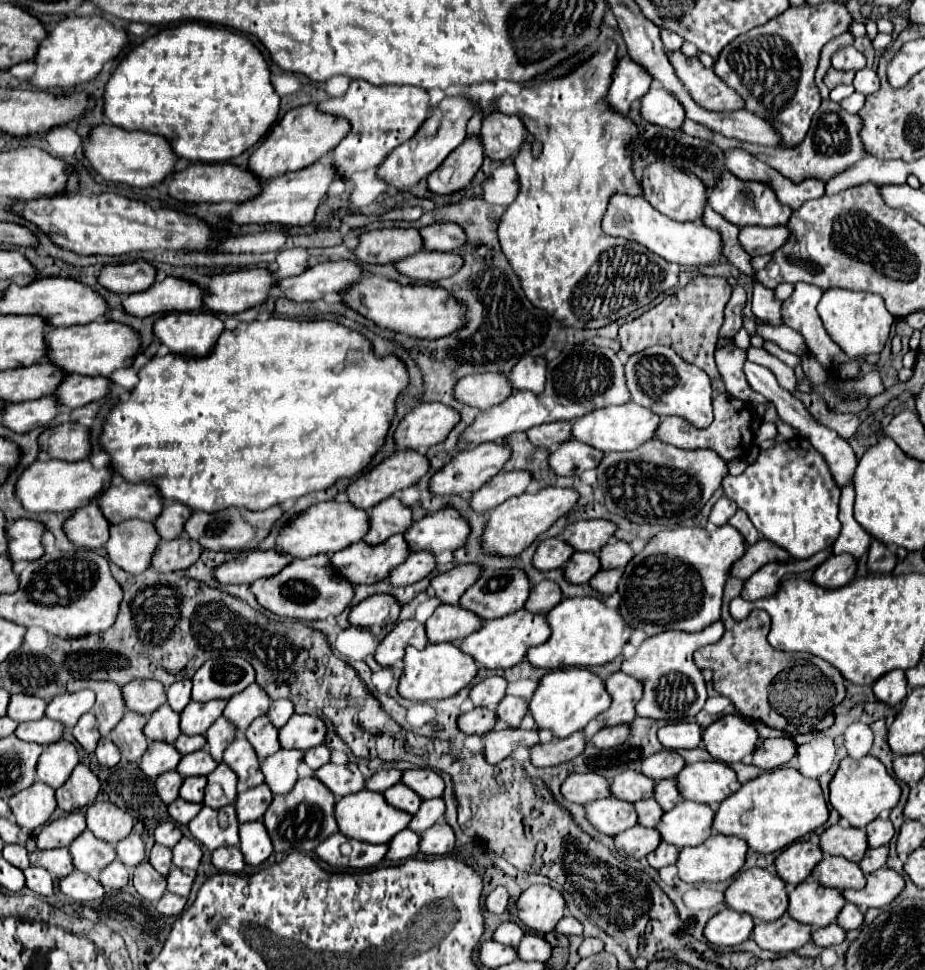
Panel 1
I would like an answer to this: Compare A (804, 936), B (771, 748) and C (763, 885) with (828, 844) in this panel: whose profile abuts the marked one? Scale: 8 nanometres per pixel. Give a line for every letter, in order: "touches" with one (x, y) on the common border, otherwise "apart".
A: apart
B: apart
C: apart

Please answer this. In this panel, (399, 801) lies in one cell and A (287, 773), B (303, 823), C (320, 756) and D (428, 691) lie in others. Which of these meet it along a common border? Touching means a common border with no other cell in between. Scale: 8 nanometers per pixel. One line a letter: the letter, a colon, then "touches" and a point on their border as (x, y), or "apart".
A: apart
B: apart
C: apart
D: apart

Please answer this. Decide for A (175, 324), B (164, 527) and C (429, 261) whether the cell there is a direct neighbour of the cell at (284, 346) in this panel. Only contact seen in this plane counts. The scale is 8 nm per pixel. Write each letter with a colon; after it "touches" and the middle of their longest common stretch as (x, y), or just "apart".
A: touches (199, 356)
B: touches (182, 503)
C: apart

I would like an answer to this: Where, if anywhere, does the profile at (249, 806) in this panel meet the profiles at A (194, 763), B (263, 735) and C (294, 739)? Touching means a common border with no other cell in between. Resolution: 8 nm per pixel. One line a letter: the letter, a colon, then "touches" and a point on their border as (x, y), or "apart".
A: apart
B: apart
C: apart

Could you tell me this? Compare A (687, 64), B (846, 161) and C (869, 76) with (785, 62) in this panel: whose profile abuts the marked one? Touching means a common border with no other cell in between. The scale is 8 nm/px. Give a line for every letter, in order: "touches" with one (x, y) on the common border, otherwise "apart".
A: touches (729, 86)
B: touches (808, 127)
C: apart

